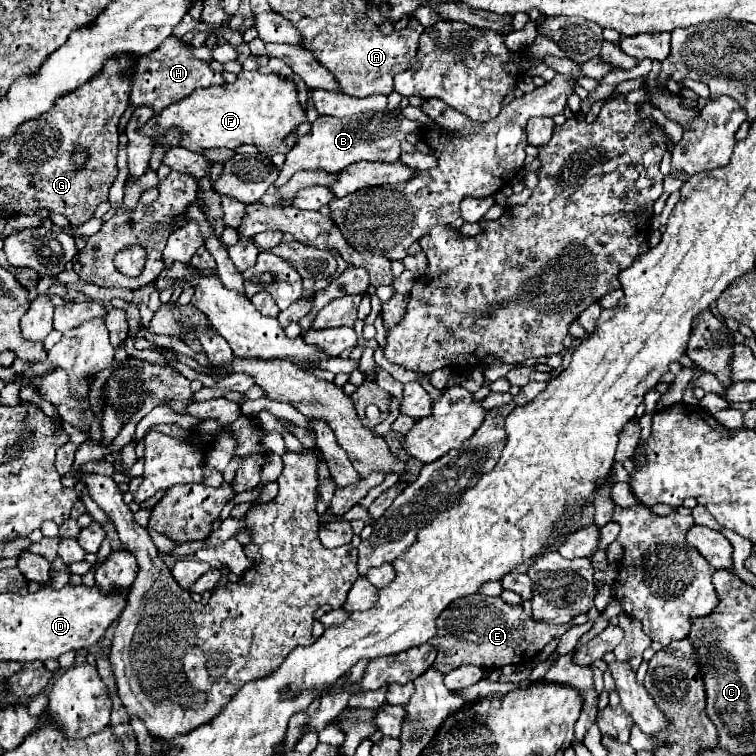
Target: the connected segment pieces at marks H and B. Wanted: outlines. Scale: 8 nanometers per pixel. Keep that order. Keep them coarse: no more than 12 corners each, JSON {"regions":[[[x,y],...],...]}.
{"regions":[[[178,38],[148,54],[158,78],[136,80],[132,104],[156,112],[224,76]],[[396,110],[320,116],[298,138],[274,182],[300,170],[336,174],[396,162],[420,122]]]}

